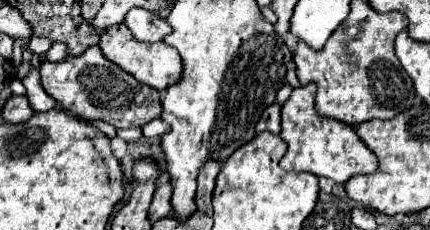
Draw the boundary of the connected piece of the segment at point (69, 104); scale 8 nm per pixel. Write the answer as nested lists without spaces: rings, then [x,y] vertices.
[[[97,45],[89,47],[79,57],[63,59],[63,63],[45,61],[41,63],[39,73],[45,93],[49,93],[61,109],[71,111],[83,121],[105,121],[115,127],[141,127],[161,115],[161,93],[105,59]]]

